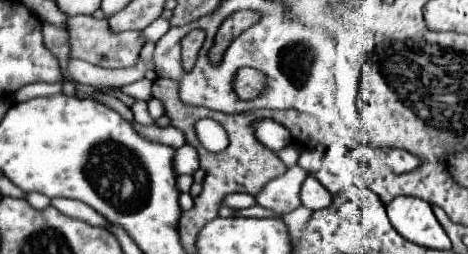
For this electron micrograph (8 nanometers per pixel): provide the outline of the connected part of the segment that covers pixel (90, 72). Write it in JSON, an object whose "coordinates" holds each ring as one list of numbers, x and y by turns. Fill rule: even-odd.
{"coordinates":[[71,60,69,62,69,74,81,82,81,84,89,84,95,88,101,86,113,86,113,88,121,88,125,84,131,84,135,80,141,80,145,70,153,68,153,62,143,62,139,60,133,68,129,70,107,70,101,66,93,66,89,62,81,62,81,60]]}

